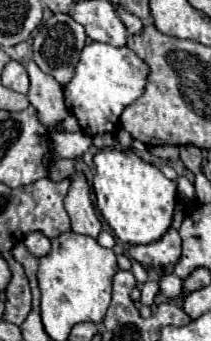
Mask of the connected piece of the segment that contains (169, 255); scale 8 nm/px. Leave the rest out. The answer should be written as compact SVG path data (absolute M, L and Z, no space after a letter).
M169 228L163 238L145 246L131 246L131 258L145 268L173 266L181 258L181 238L175 228Z

